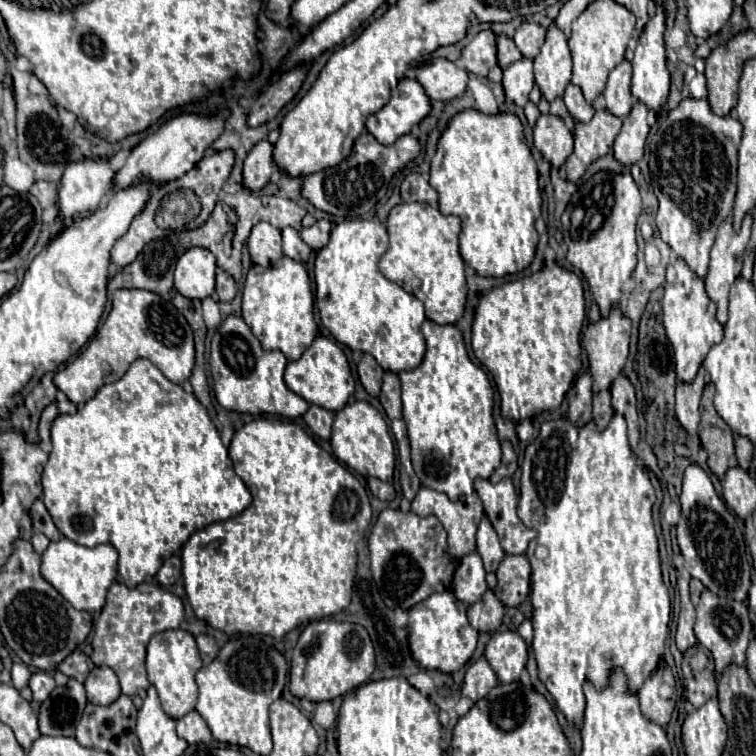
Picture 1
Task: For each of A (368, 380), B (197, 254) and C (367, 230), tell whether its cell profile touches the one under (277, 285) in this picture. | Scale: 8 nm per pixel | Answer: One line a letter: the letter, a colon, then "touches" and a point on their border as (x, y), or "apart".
A: apart
B: apart
C: touches (314, 294)

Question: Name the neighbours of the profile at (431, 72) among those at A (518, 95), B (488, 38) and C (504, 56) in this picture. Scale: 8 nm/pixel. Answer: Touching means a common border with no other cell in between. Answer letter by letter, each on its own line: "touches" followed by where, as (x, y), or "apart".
A: apart
B: touches (464, 68)
C: apart

